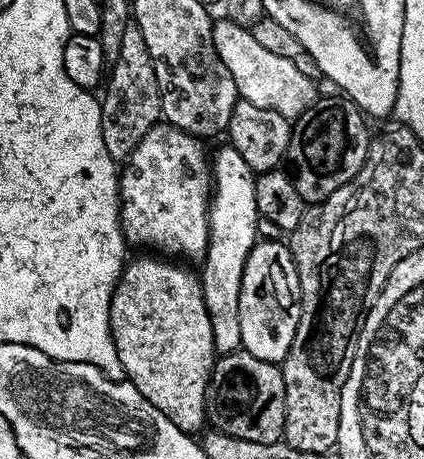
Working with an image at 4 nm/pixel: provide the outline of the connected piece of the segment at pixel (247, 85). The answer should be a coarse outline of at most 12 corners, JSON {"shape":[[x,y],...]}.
{"shape":[[227,17],[212,28],[240,99],[294,121],[318,92]]}

